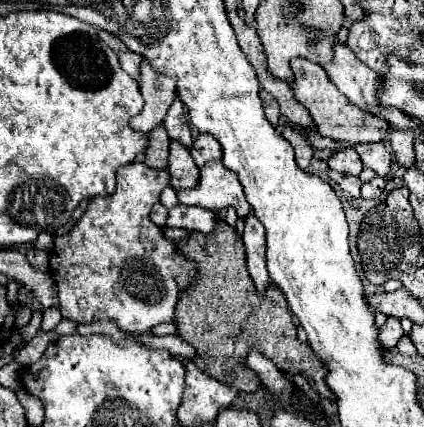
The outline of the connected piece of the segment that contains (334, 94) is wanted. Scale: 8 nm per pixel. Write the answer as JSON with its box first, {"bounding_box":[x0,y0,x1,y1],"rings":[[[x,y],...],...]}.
{"bounding_box":[290,58,390,144],"rings":[[[296,58],[296,60],[290,62],[290,66],[292,66],[294,76],[296,76],[294,86],[292,86],[294,96],[296,96],[296,100],[300,100],[310,110],[310,114],[316,122],[316,128],[322,136],[332,138],[332,140],[344,140],[344,142],[350,142],[350,144],[382,142],[382,138],[386,136],[386,132],[390,128],[386,124],[386,120],[378,118],[370,112],[364,112],[362,108],[352,104],[342,92],[338,92],[338,88],[332,84],[330,76],[326,74],[326,70],[320,64]]]}

